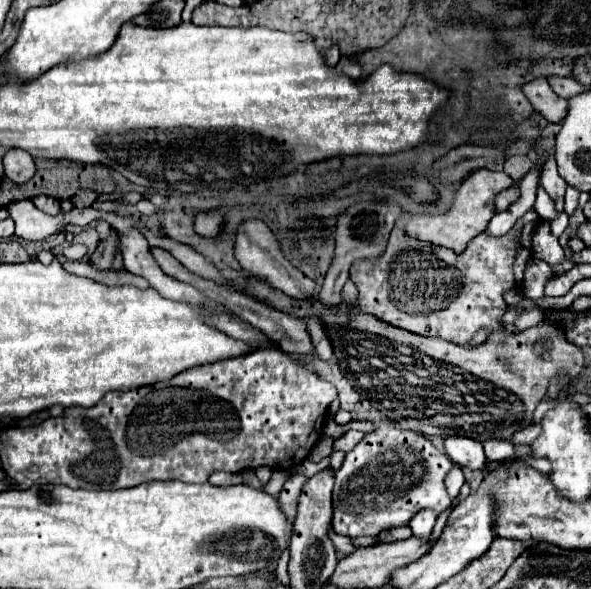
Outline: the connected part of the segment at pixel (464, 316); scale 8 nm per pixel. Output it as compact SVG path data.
M529 210L501 238L479 234L461 254L443 246L419 244L405 236L401 228L393 228L387 250L379 260L357 260L351 278L359 290L357 304L363 312L373 314L397 328L437 336L441 340L469 346L479 330L505 332L503 314L507 312L505 292L523 286L525 266L531 260L531 236L539 226L539 216Z

